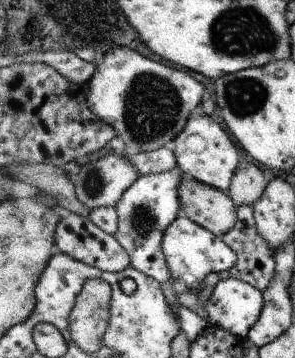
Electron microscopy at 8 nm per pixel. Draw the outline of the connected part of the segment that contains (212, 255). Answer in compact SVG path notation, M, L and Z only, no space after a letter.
M182 214L166 229L162 248L171 270L171 277L182 290L197 289L201 283L204 283L203 279L209 273L230 270L235 265L235 261L238 261L237 254L222 238Z

